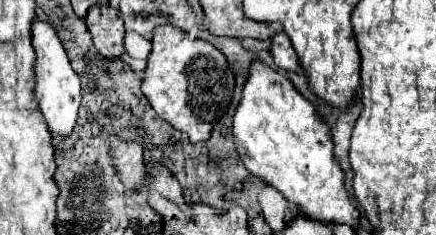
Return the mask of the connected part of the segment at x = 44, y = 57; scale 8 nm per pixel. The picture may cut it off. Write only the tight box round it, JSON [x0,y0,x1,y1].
[32,18,80,134]

